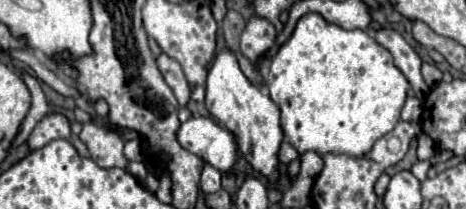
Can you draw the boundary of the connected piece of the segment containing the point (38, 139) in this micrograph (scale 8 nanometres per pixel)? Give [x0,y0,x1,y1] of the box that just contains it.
[29,113,71,151]

